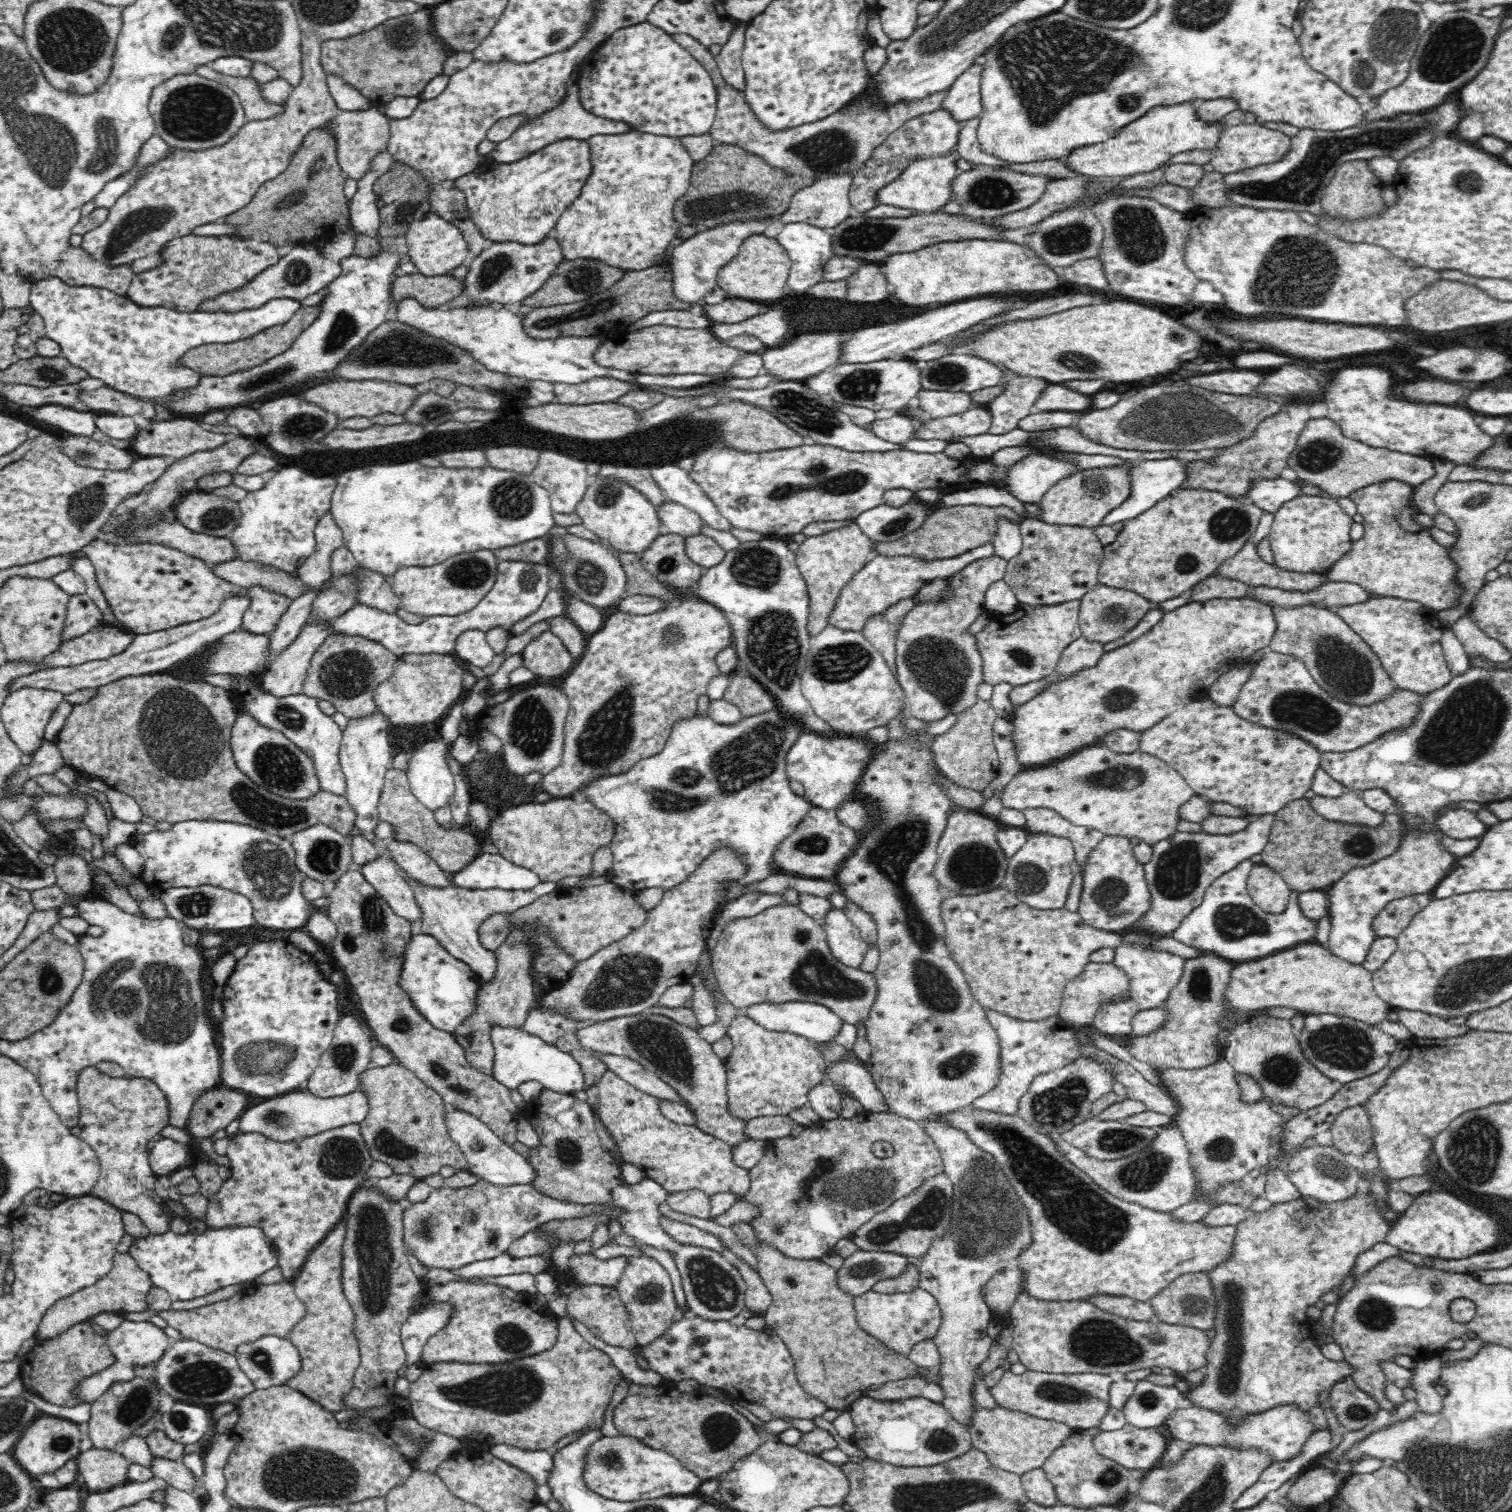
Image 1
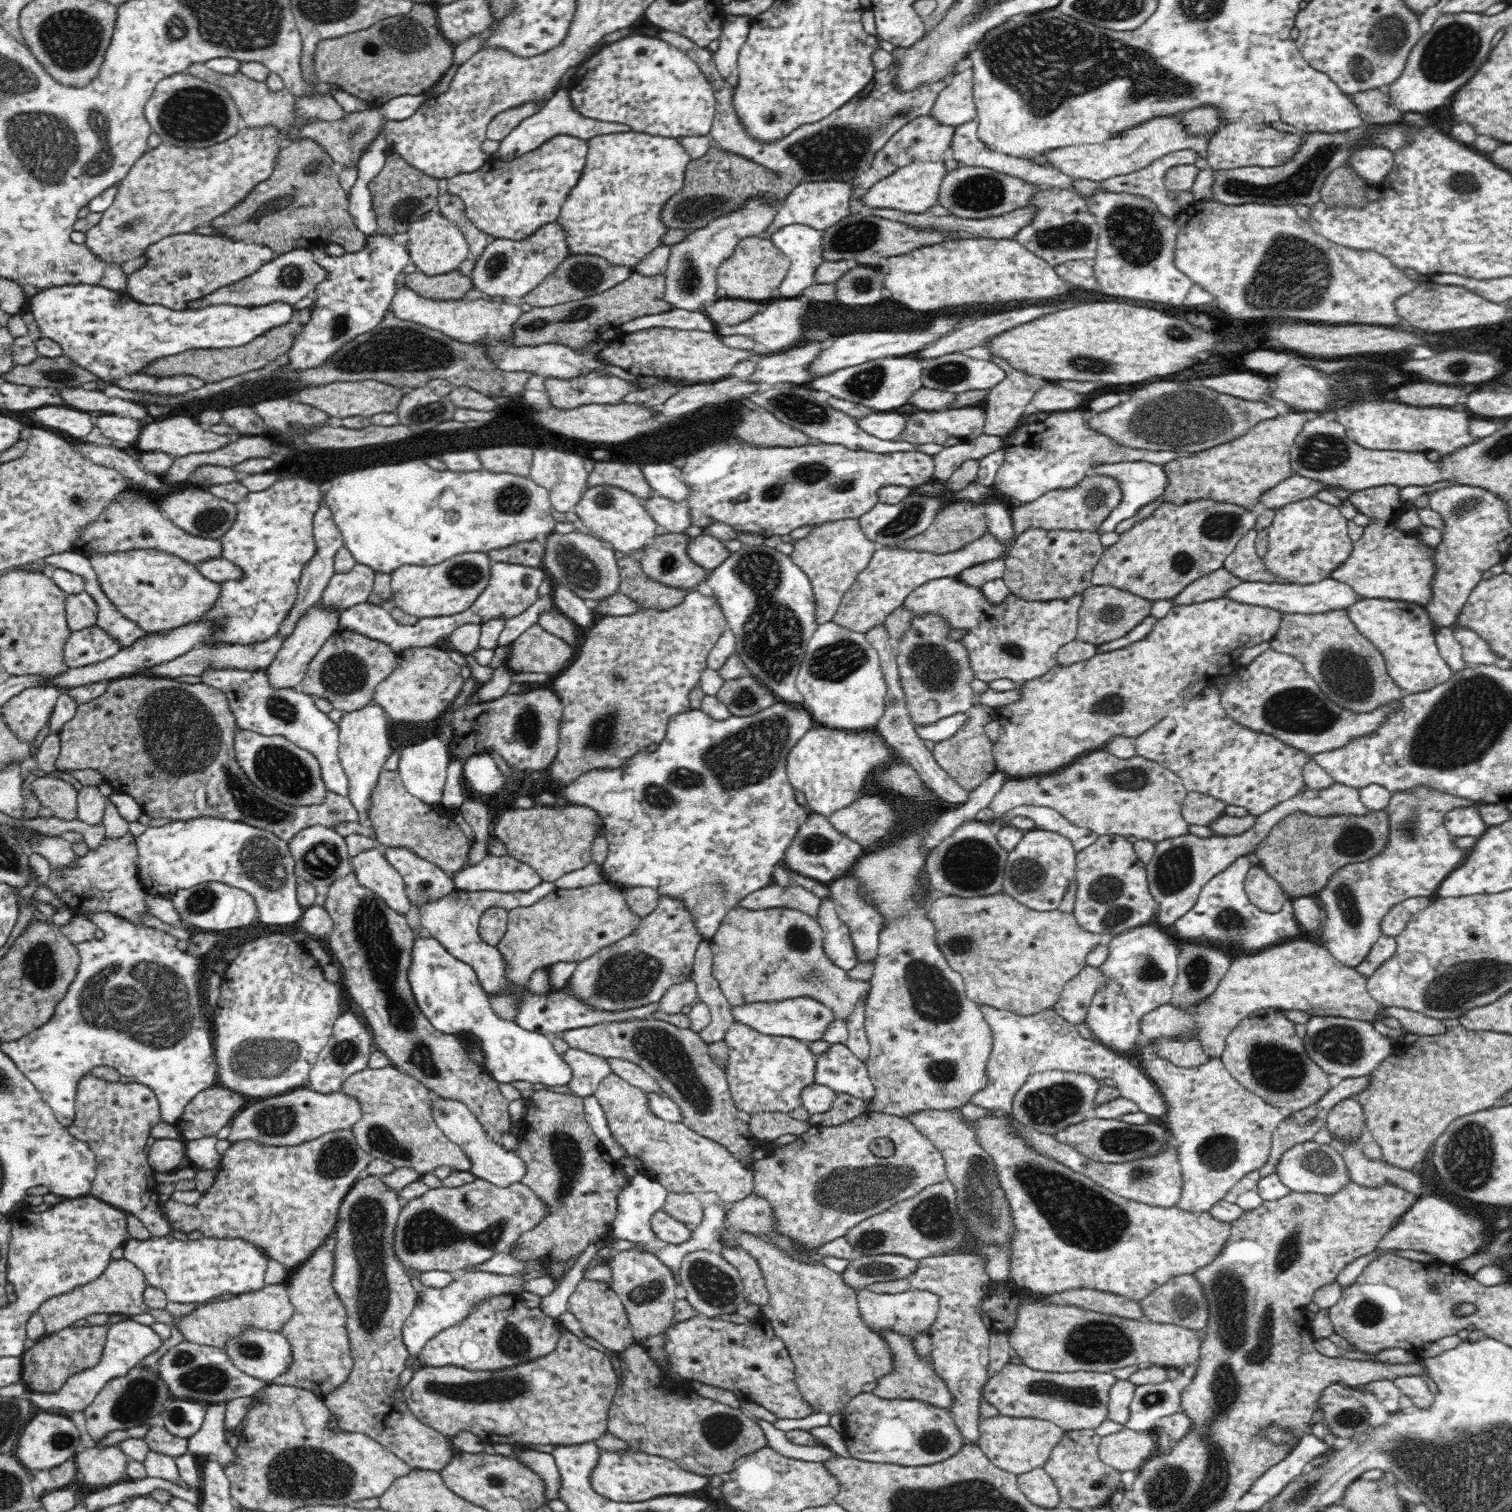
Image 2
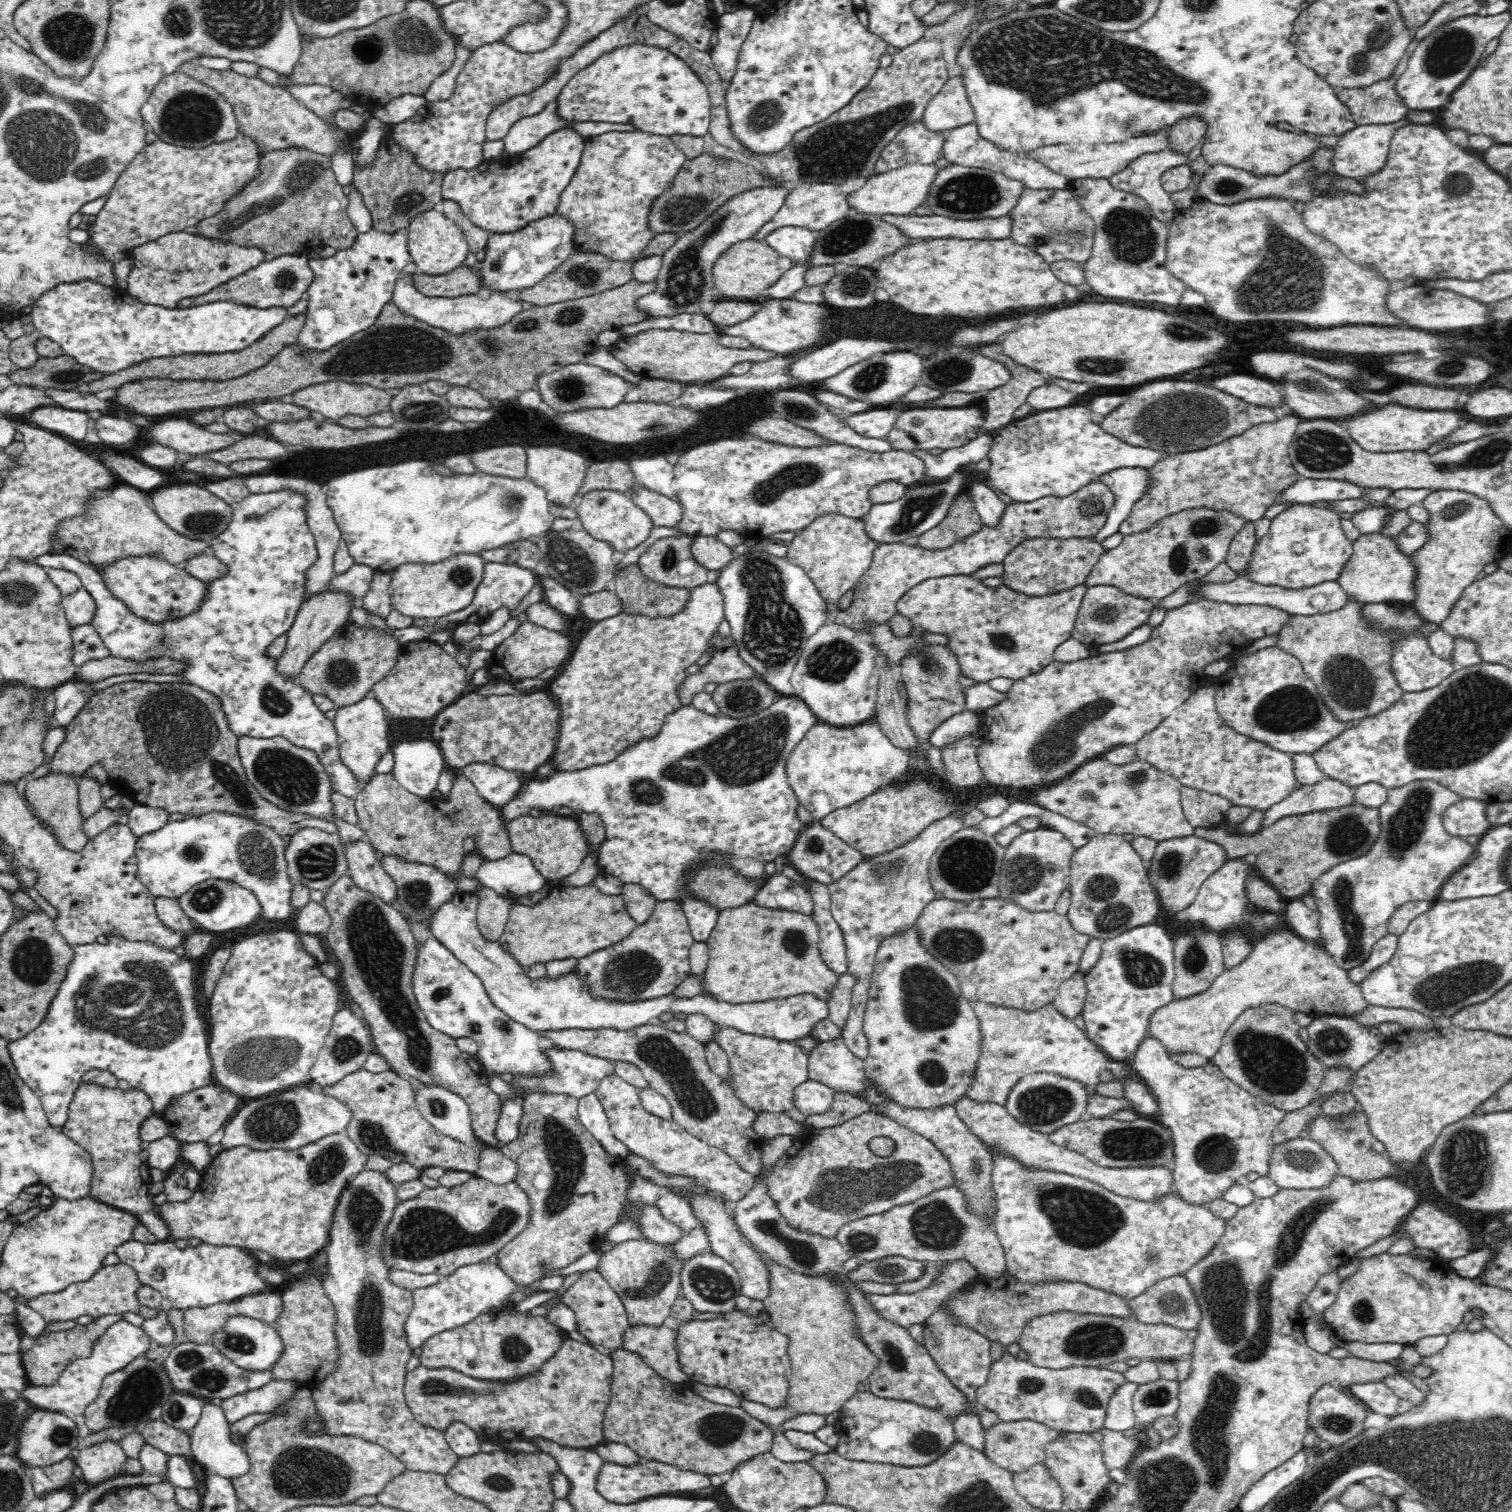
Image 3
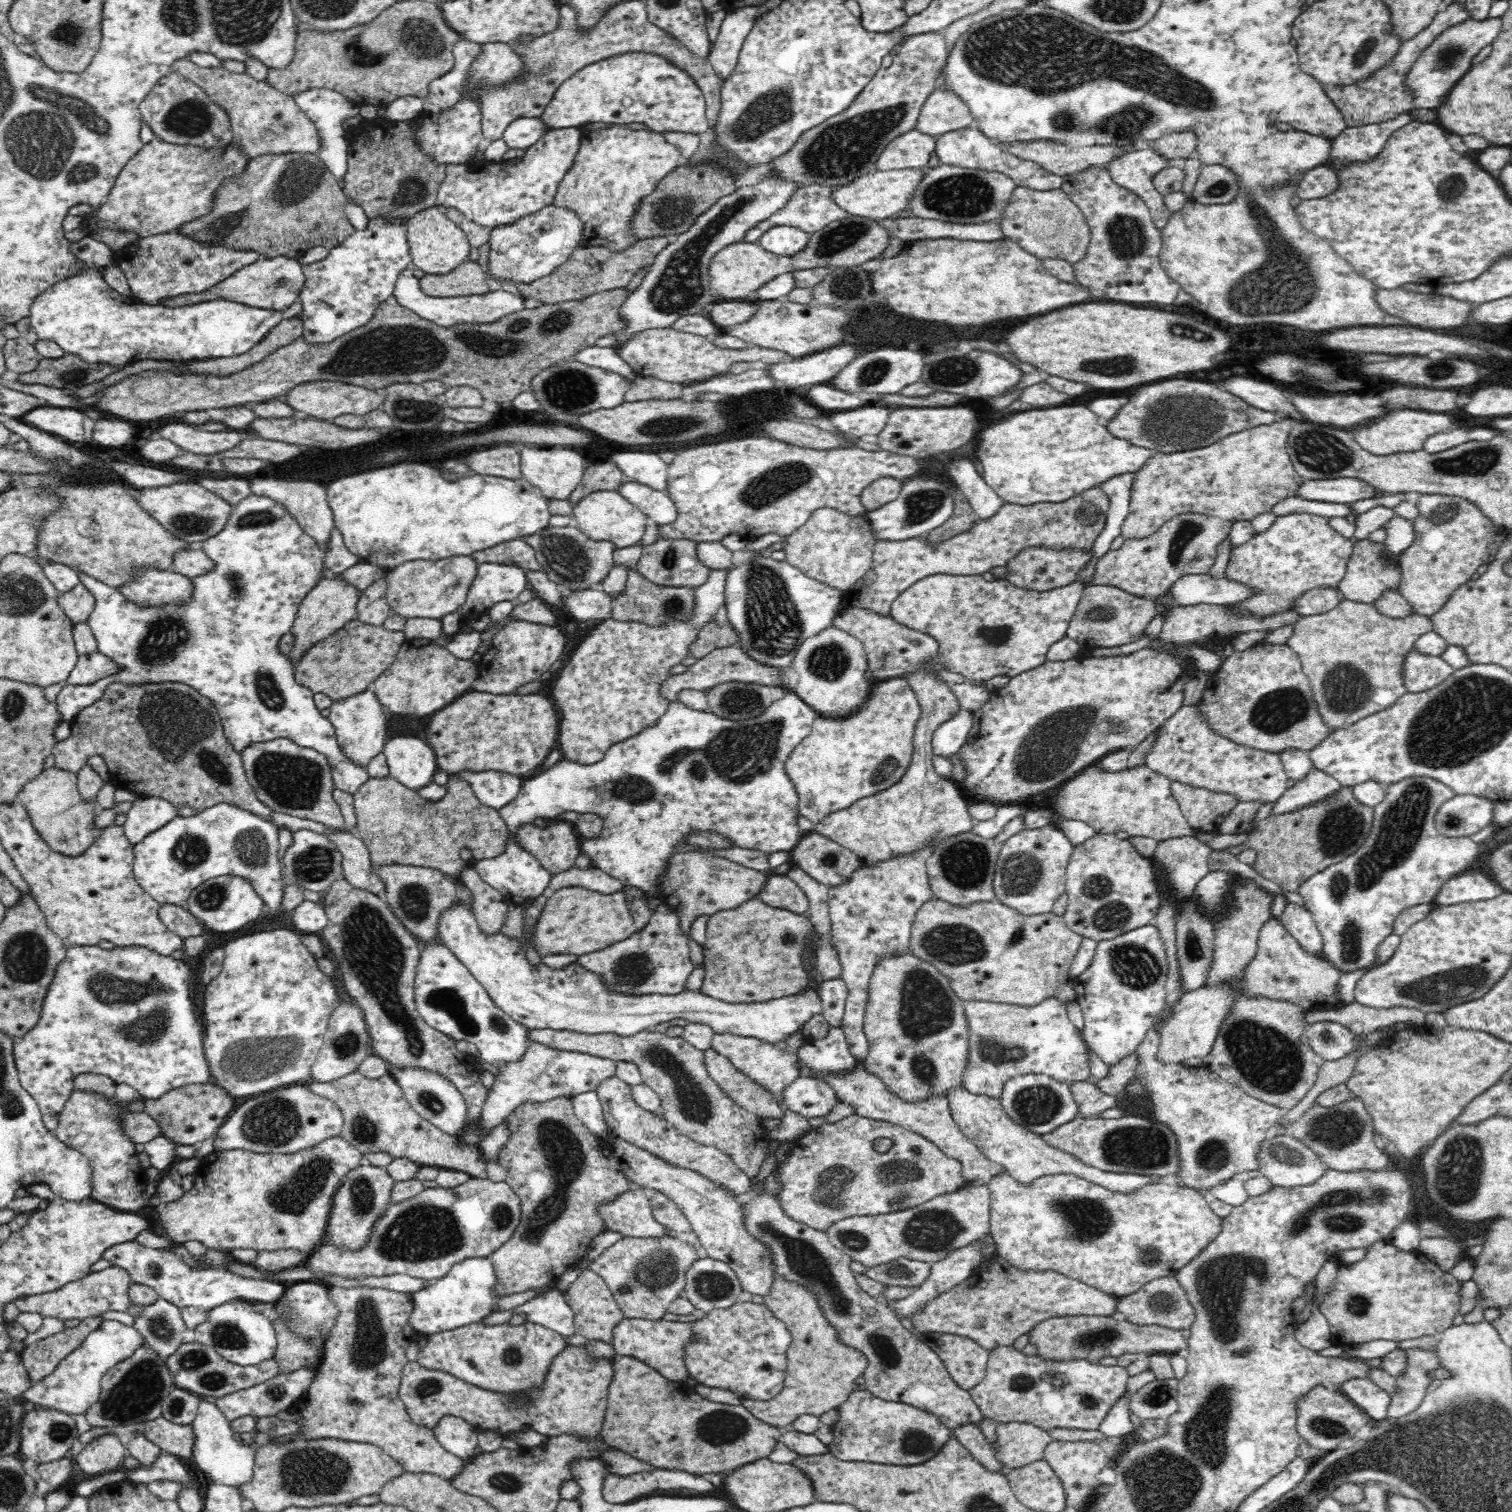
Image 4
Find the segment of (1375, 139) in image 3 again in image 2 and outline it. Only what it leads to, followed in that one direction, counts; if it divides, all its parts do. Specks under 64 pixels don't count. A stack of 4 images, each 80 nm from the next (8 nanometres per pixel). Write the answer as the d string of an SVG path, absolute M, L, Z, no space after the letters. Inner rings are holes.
M1362 145L1345 163L1353 166L1353 169L1373 187L1384 182L1386 175L1391 173L1394 155L1384 147Z

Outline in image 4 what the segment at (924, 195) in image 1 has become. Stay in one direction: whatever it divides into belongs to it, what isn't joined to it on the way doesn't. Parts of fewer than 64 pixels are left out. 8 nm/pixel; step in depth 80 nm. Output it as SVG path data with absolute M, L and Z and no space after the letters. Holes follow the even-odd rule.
M926 167L900 168L896 170L874 171L872 174L865 174L851 183L843 185L839 190L834 191L831 196L850 215L861 216L862 218L873 218L874 220L892 218L900 212L909 208L909 202L917 189L917 186L925 177Z

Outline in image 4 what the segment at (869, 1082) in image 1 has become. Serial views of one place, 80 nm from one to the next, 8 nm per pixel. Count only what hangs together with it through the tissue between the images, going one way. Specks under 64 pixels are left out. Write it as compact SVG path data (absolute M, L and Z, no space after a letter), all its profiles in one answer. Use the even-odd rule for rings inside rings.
M832 1027L824 1038L808 1038L807 1044L800 1047L797 1053L811 1076L822 1079L828 1075L846 1076L860 1066L848 1046L841 1027Z

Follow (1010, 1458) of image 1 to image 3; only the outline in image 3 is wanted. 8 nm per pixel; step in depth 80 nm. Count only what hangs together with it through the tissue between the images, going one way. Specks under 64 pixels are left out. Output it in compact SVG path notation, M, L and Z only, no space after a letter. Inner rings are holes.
M1029 1419L999 1421L996 1425L982 1430L985 1439L984 1454L1000 1468L1012 1474L1028 1472L1032 1466L1044 1463L1046 1445L1058 1440L1062 1435L1059 1430Z

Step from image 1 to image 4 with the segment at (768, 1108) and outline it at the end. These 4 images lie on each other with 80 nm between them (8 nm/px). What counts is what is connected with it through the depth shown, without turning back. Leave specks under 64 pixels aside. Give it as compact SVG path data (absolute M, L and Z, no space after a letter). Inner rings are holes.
M729 1032L715 1033L712 1037L711 1047L716 1052L726 1056L741 1074L754 1081L754 1085L760 1085L762 1091L768 1091L785 1109L783 1090L803 1075L803 1064L796 1050L776 1046L775 1043L766 1042L759 1038L740 1036Z

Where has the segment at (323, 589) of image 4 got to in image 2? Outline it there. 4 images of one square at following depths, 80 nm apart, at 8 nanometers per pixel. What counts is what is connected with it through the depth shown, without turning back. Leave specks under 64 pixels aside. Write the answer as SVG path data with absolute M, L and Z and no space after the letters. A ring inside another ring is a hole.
M316 604L301 618L301 621L298 621L295 631L283 642L274 660L266 668L266 677L268 677L270 686L276 689L300 687L310 661L316 656L316 653L328 640L328 637L339 630L339 613L334 611L334 609L324 609L324 607Z

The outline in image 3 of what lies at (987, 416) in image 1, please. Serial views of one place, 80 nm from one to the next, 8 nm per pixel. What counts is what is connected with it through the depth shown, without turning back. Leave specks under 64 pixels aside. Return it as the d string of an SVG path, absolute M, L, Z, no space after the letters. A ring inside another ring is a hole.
M972 406L949 409L938 407L907 409L898 413L896 424L886 439L894 449L900 451L929 451L933 448L944 451L974 440L982 432L984 420L982 411Z

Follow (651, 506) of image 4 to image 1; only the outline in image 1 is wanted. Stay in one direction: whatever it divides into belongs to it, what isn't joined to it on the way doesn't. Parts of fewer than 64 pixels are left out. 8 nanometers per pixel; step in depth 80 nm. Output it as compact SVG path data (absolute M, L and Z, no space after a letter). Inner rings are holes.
M670 500L658 507L658 517L662 521L664 532L680 534L685 538L702 535L706 525L696 512Z

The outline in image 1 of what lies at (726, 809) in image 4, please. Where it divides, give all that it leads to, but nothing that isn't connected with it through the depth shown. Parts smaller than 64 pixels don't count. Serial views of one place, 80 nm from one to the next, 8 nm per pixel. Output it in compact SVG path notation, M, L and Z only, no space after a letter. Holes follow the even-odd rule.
M774 708L771 711L766 711L754 716L744 717L742 722L734 724L734 726L726 726L716 723L712 720L707 713L703 710L695 717L689 719L680 719L680 722L674 726L674 730L670 733L668 740L665 742L664 748L650 758L642 759L637 762L629 771L617 775L608 775L599 779L596 779L593 783L590 783L583 792L580 792L578 796L584 796L588 800L591 800L597 808L603 810L610 818L615 822L615 835L612 842L609 844L611 851L613 852L612 868L608 872L608 880L612 881L615 885L618 885L622 889L627 891L636 892L646 888L654 888L654 886L660 886L665 891L682 884L682 882L688 880L692 872L698 868L698 864L710 856L714 850L718 850L720 846L731 846L735 848L743 858L745 862L749 864L747 868L747 877L744 877L737 885L734 885L729 890L729 898L738 898L742 894L742 888L746 884L754 886L756 880L763 880L766 876L779 874L778 870L774 869L772 864L772 856L774 856L774 850L780 842L784 841L786 836L790 836L796 828L796 824L804 818L804 814L810 810L813 805L803 794L796 794L796 791L792 790L790 786L790 779L787 775L785 764L786 754L796 738L804 732L802 725L795 723L790 716L784 714L778 708ZM484 853L453 874L451 882L464 888L523 893L532 890L541 880L534 871L518 866L500 854Z

